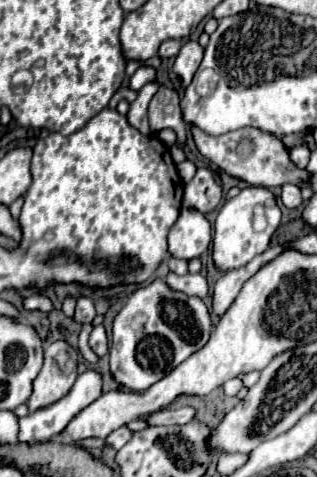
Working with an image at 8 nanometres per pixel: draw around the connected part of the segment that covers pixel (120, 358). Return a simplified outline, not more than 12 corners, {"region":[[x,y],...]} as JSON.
{"region":[[162,278],[132,292],[114,318],[110,370],[142,392],[166,374],[136,362],[158,334],[174,366],[210,336],[200,298]]}

